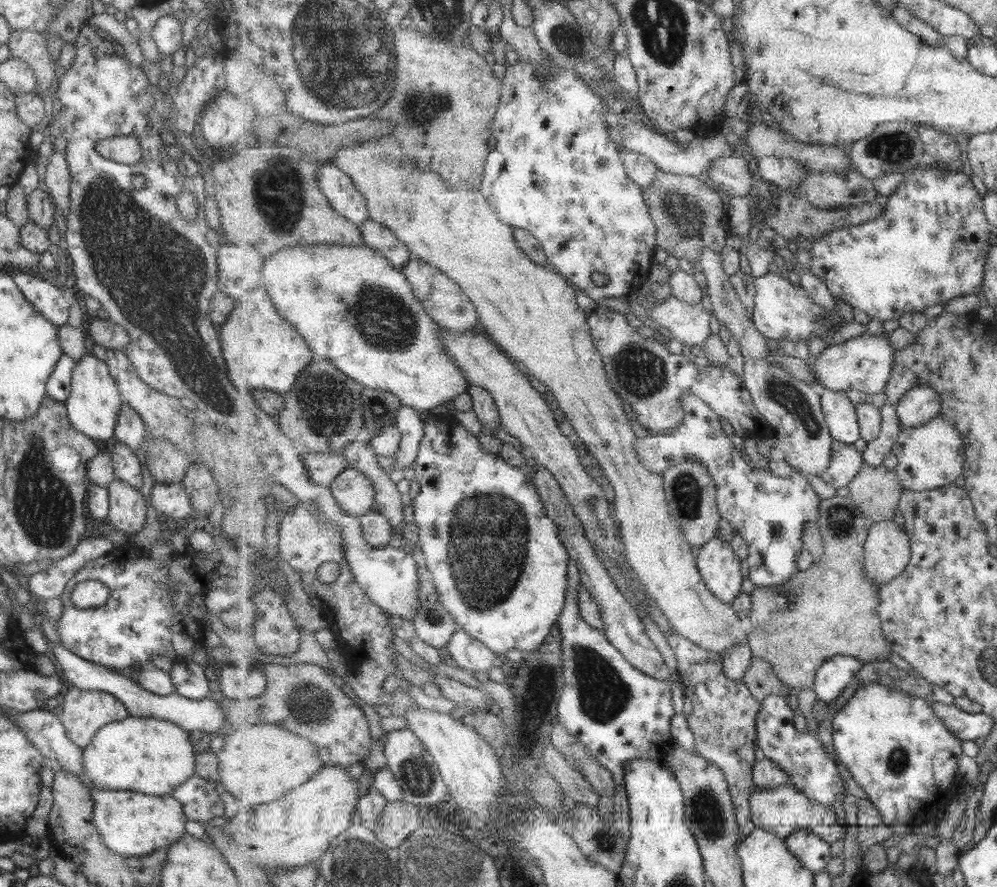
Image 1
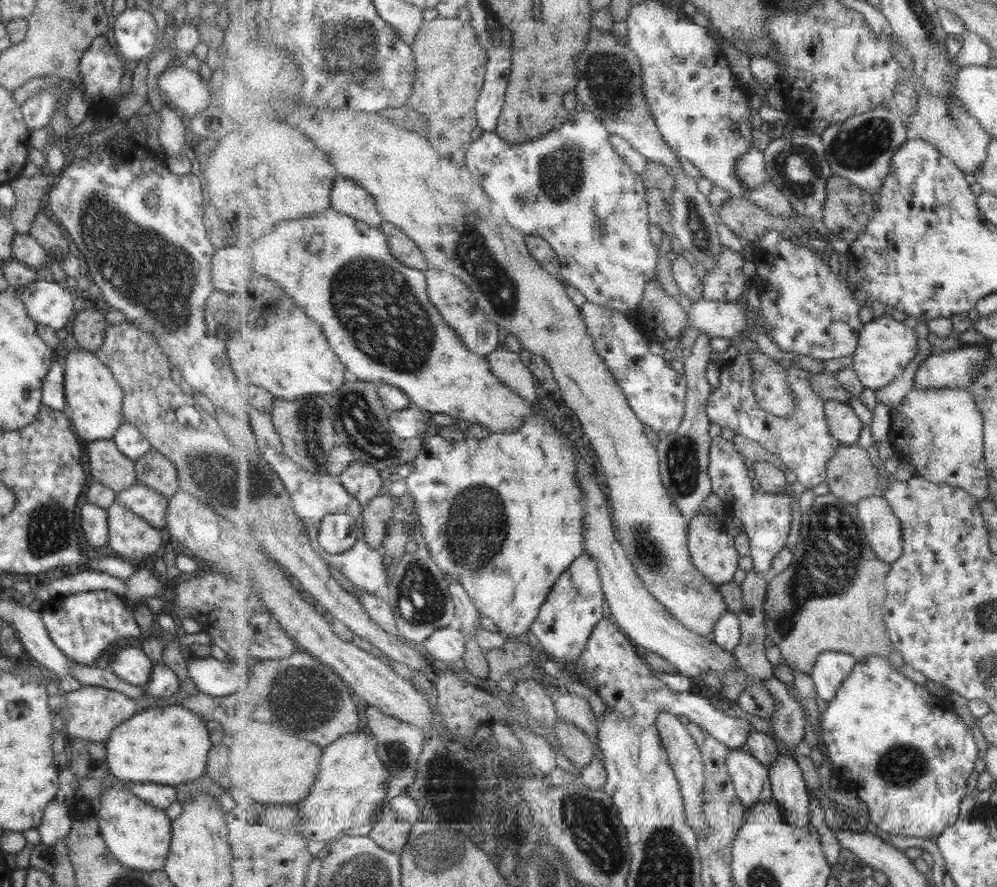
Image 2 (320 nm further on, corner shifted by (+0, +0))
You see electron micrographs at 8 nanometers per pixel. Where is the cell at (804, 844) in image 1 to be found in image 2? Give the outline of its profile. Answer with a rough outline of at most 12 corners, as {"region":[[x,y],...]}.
{"region":[[781,752],[773,797],[789,824],[808,827],[811,798],[799,764]]}

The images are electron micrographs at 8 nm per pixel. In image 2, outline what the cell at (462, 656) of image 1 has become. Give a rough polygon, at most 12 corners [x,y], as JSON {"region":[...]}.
{"region":[[457,624],[439,628],[423,645],[431,659],[463,660],[466,635]]}

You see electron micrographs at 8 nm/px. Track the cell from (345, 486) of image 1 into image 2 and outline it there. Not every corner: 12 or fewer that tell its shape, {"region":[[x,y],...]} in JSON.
{"region":[[351,463],[337,479],[364,506],[385,484],[372,464]]}

